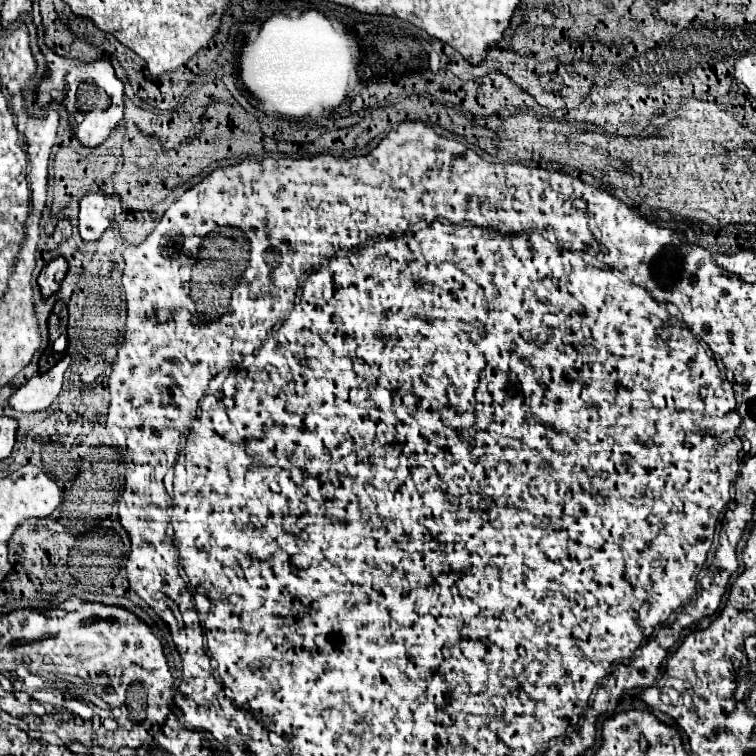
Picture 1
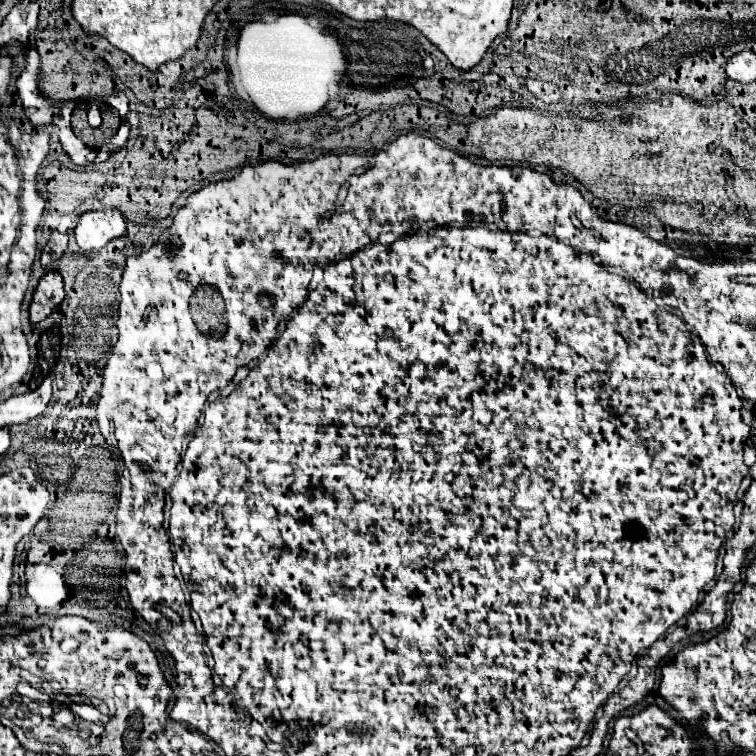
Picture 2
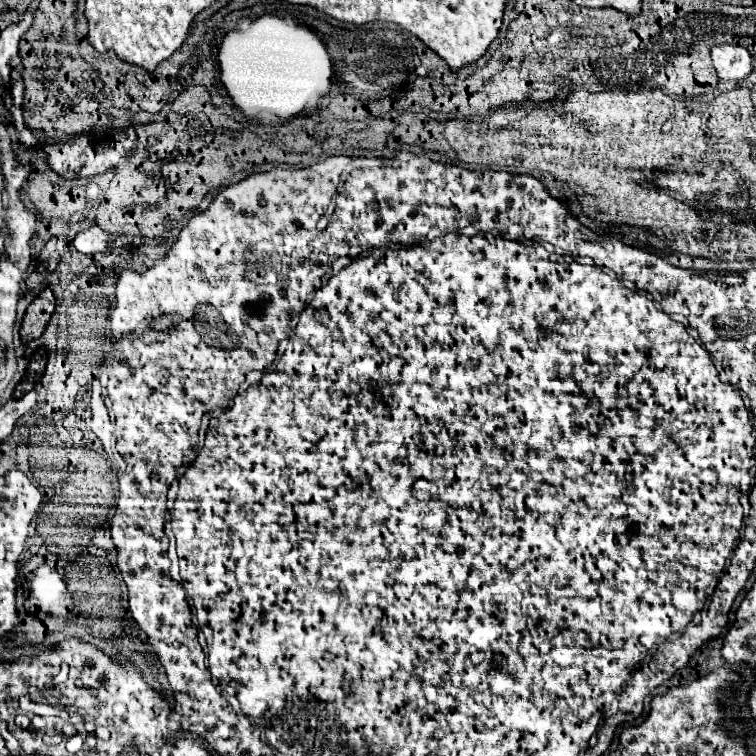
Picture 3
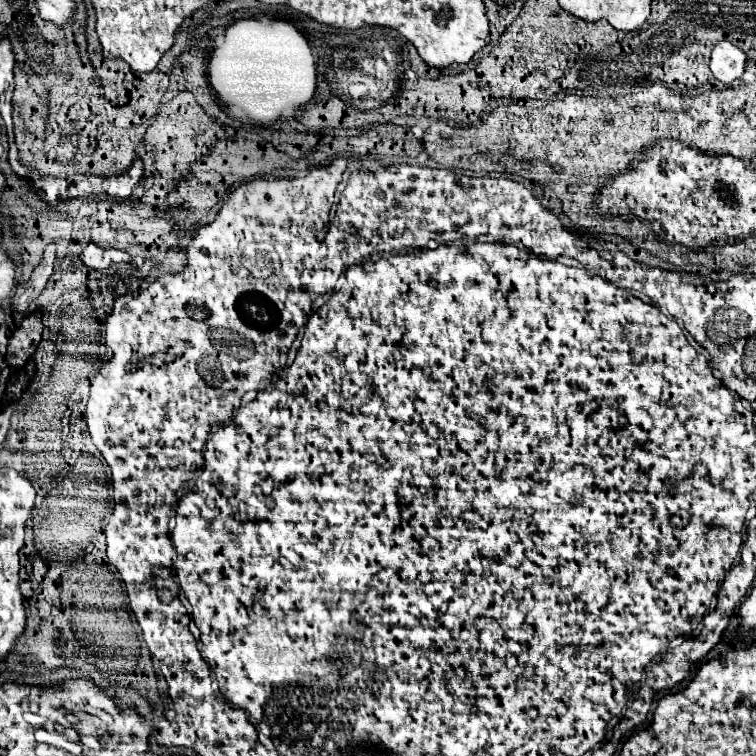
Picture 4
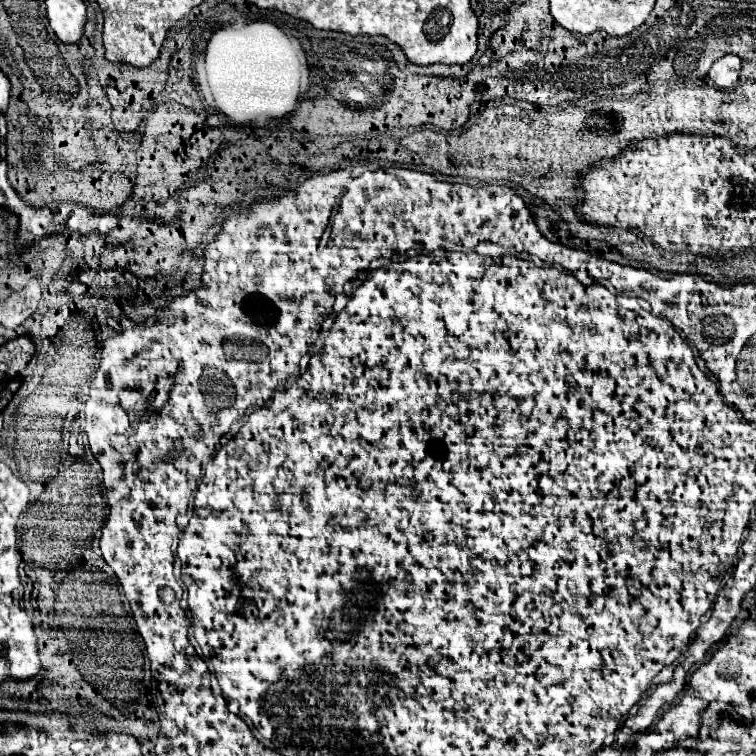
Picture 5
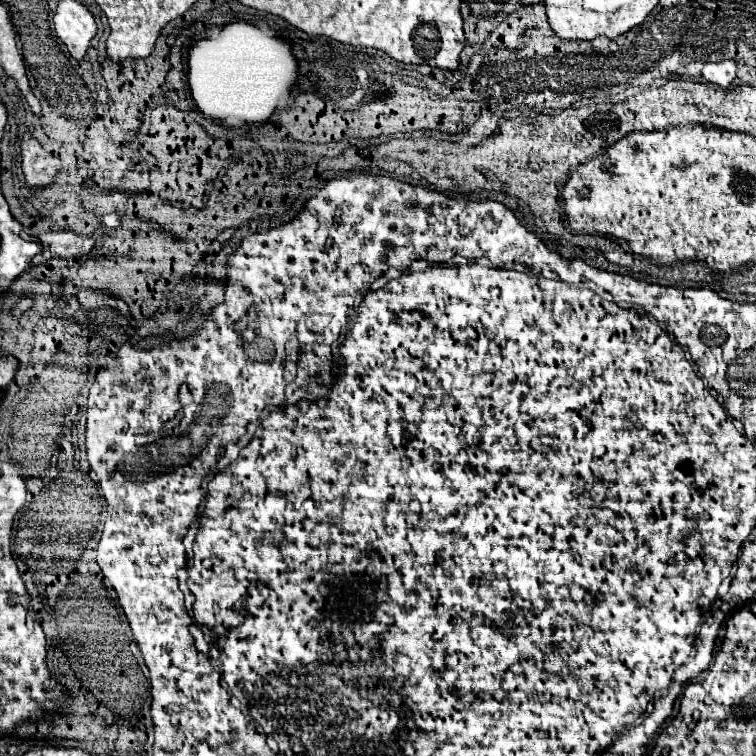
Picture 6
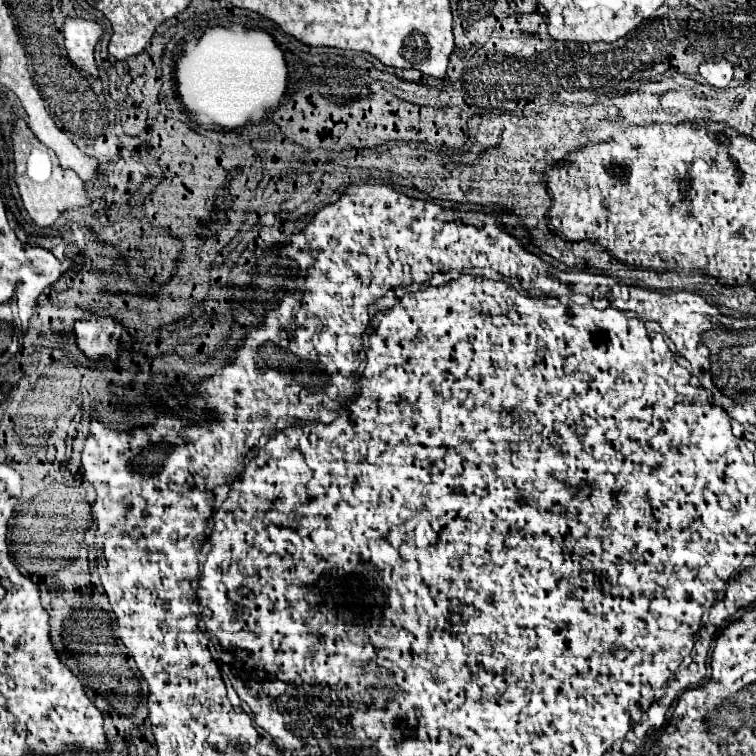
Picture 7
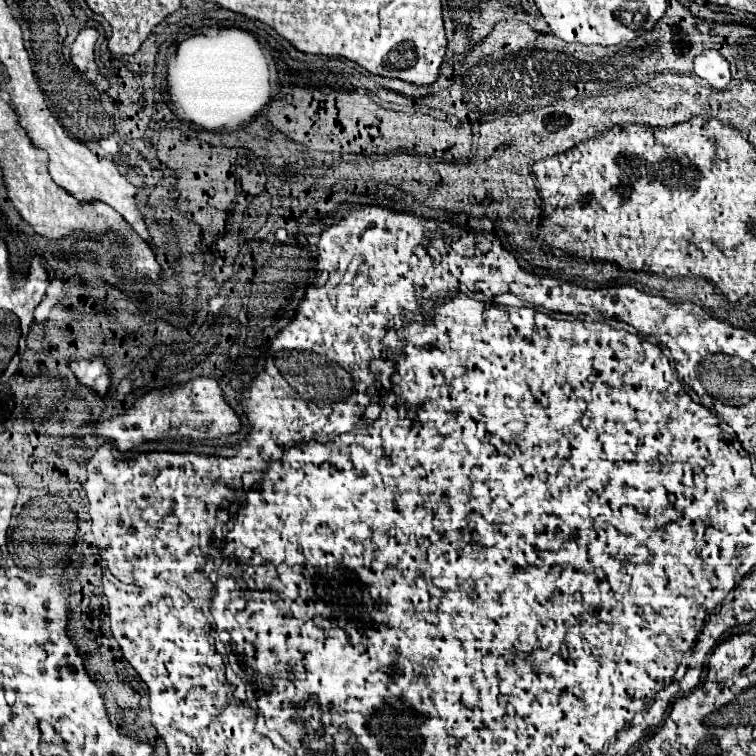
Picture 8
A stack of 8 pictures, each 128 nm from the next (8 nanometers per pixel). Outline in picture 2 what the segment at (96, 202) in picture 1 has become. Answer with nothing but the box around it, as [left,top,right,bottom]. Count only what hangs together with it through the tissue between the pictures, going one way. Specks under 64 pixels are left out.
[74,208,126,250]

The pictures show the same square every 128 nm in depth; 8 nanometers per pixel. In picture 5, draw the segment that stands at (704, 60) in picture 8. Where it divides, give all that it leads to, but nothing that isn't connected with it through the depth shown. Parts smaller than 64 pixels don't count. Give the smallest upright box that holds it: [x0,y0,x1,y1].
[708,54,742,88]

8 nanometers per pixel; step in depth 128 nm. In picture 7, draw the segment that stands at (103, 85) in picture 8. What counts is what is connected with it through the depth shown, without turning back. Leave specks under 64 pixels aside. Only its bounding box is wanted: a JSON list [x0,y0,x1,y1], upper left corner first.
[64,18,102,78]

